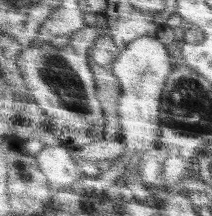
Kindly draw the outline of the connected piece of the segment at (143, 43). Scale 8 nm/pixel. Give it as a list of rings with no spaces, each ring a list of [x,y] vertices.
[[[156,37],[136,38],[136,41],[129,43],[127,48],[121,51],[122,55],[114,63],[114,73],[118,73],[124,91],[124,95],[122,95],[122,130],[126,134],[126,155],[124,155],[124,161],[126,161],[134,153],[144,153],[144,151],[158,149],[158,143],[160,143],[160,137],[162,137],[162,133],[160,133],[162,132],[162,99],[165,97],[169,75],[173,72],[174,59],[168,51],[168,46]]]

